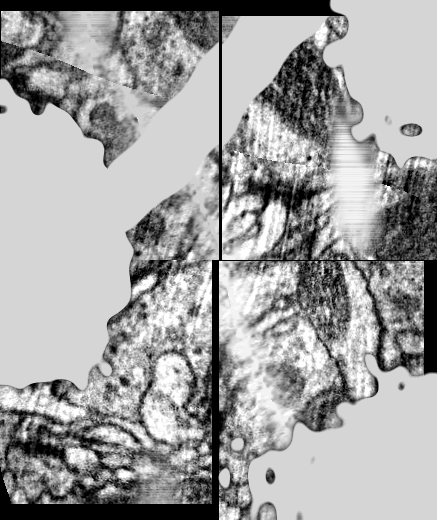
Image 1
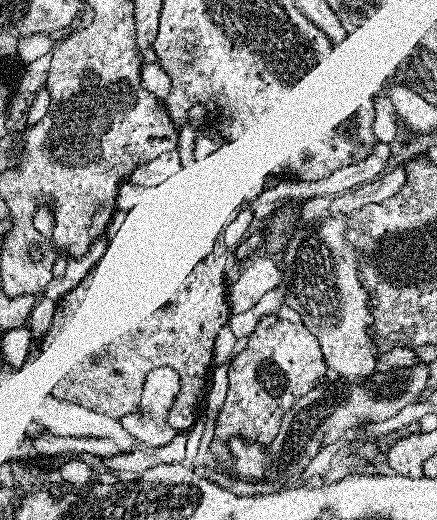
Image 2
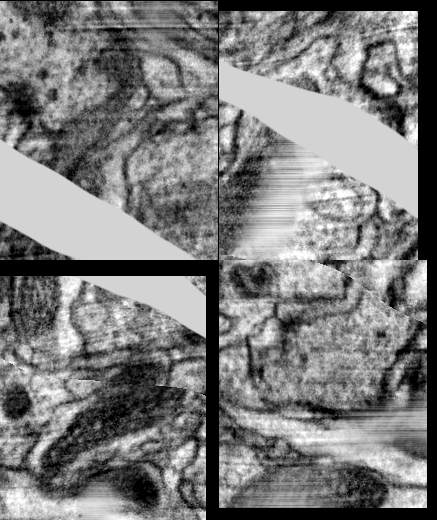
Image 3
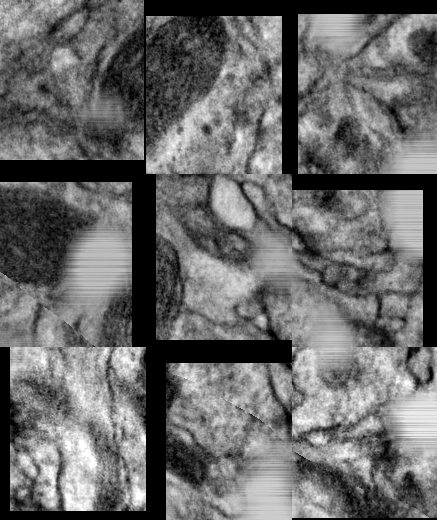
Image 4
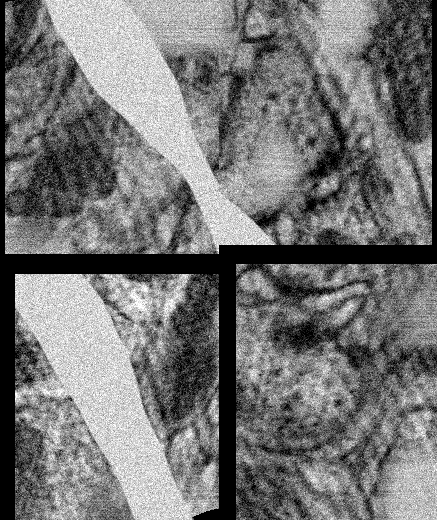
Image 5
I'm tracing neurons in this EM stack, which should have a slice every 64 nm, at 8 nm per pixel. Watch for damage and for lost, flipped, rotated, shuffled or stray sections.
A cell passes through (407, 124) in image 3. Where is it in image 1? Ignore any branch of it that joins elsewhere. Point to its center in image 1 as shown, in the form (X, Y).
(246, 222)

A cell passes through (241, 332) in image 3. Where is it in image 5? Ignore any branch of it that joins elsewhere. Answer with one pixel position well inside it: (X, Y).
(109, 154)

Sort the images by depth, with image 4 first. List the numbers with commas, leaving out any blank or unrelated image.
4, 1, 2, 5, 3

